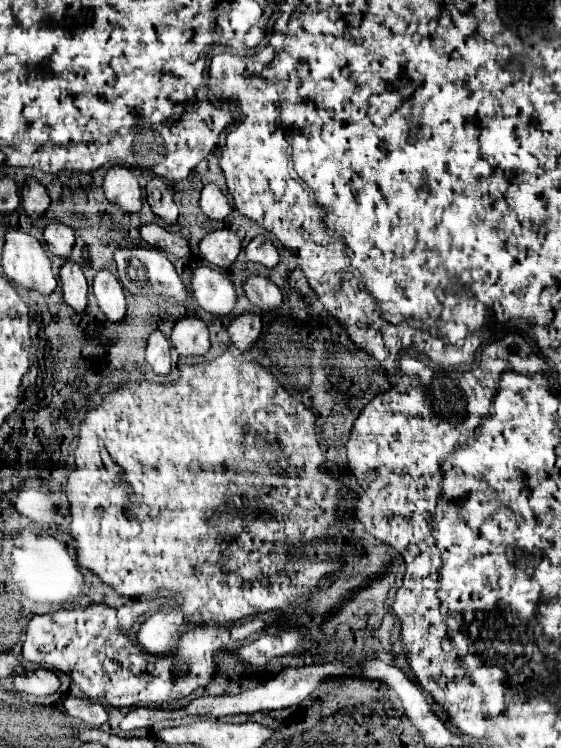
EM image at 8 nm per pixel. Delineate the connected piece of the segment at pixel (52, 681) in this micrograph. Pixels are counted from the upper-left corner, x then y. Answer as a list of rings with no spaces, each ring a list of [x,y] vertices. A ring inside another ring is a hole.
[[[43,668],[13,676],[13,684],[19,684],[19,682],[23,682],[23,686],[15,686],[15,688],[19,688],[25,694],[33,694],[33,696],[49,696],[59,690],[57,676]]]

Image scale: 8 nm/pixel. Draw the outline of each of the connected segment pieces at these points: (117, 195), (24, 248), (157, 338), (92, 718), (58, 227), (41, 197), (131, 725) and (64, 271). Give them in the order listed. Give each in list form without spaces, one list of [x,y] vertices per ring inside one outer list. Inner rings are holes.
[[[113,166],[105,174],[103,182],[105,196],[121,206],[123,212],[139,212],[143,204],[143,194],[137,176],[125,166]]]
[[[7,228],[1,264],[5,276],[17,286],[39,290],[41,294],[49,294],[57,286],[43,246],[37,238],[27,236],[19,228]]]
[[[159,330],[151,332],[147,338],[147,364],[155,374],[169,374],[171,370],[171,342]]]
[[[65,698],[65,710],[67,710],[67,714],[71,714],[91,726],[101,726],[103,722],[107,722],[107,710],[93,700]]]
[[[55,218],[45,224],[43,236],[45,236],[45,242],[47,242],[47,250],[55,256],[61,256],[61,258],[67,258],[73,244],[75,244],[73,228],[55,220]]]
[[[27,178],[25,186],[21,190],[21,206],[25,208],[25,212],[31,218],[39,218],[47,208],[49,208],[49,196],[47,196],[47,188],[37,180],[37,178]]]
[[[133,708],[119,724],[119,728],[123,732],[131,732],[131,730],[143,728],[143,726],[153,726],[153,708]]]
[[[67,260],[61,266],[61,284],[63,284],[63,300],[75,310],[85,312],[87,308],[87,280],[77,262]]]

